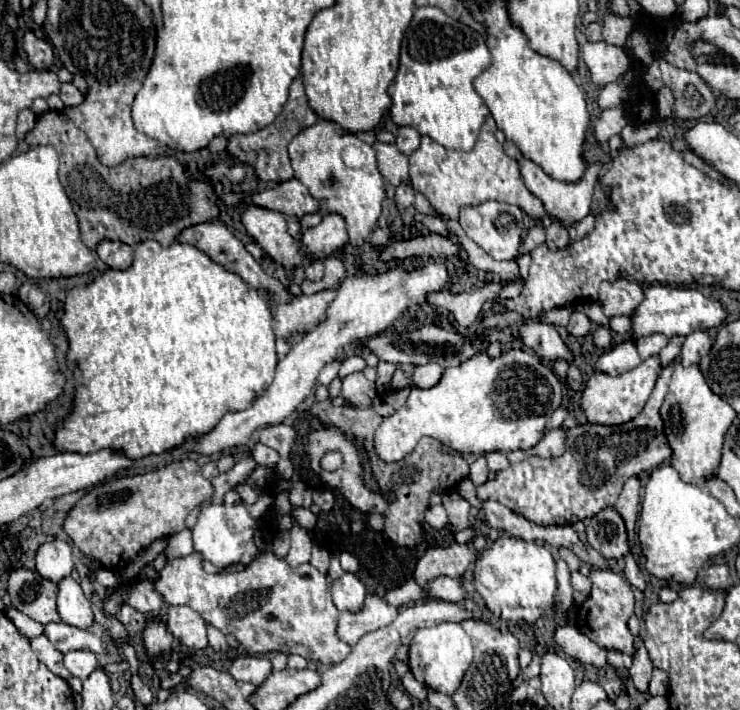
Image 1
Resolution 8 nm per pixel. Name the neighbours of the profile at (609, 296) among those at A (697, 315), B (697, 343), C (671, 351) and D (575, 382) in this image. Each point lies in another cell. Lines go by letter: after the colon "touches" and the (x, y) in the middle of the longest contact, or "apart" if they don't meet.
A: touches (641, 301)
B: apart
C: apart
D: apart

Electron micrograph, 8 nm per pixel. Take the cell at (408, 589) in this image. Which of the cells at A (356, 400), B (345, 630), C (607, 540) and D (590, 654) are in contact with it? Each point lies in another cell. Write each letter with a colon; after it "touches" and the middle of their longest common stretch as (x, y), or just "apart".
A: apart
B: touches (391, 604)
C: apart
D: apart

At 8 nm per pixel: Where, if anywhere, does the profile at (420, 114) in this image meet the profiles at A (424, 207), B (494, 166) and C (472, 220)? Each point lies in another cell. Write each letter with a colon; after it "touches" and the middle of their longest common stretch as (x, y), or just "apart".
A: apart
B: touches (454, 148)
C: apart

